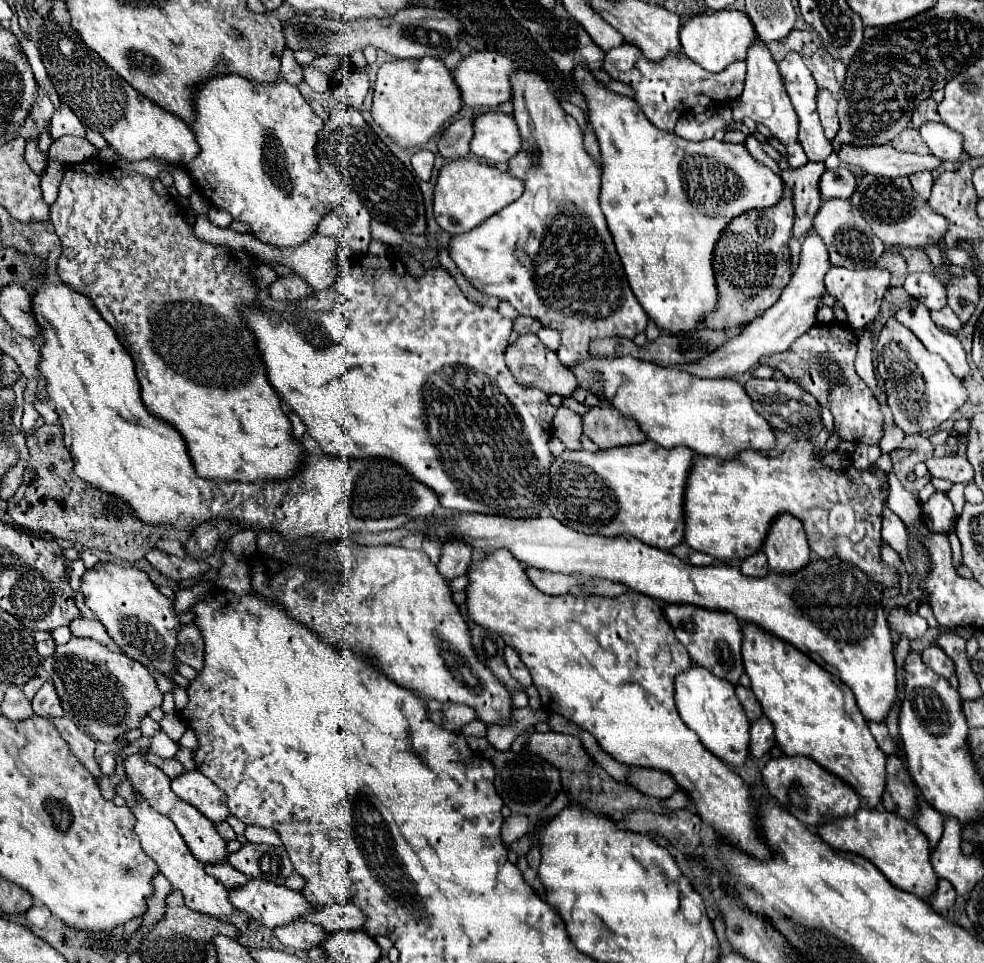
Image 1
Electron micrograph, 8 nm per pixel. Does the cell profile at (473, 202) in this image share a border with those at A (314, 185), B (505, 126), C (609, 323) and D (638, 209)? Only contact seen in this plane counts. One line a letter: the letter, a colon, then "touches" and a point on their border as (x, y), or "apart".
A: apart
B: touches (485, 162)
C: touches (501, 208)
D: apart

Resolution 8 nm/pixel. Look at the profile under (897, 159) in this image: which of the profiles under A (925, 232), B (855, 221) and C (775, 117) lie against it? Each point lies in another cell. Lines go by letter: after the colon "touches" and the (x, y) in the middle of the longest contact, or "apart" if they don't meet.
A: touches (885, 177)
B: apart
C: apart

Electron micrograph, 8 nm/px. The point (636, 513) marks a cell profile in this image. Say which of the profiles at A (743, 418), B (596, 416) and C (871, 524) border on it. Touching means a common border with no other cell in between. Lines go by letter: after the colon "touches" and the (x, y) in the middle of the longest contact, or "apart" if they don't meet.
A: touches (671, 447)
B: touches (623, 445)
C: touches (683, 498)

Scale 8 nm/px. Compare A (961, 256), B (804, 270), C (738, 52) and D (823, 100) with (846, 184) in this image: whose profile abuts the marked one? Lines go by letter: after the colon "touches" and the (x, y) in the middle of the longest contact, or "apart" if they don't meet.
A: apart
B: apart
C: apart
D: apart

